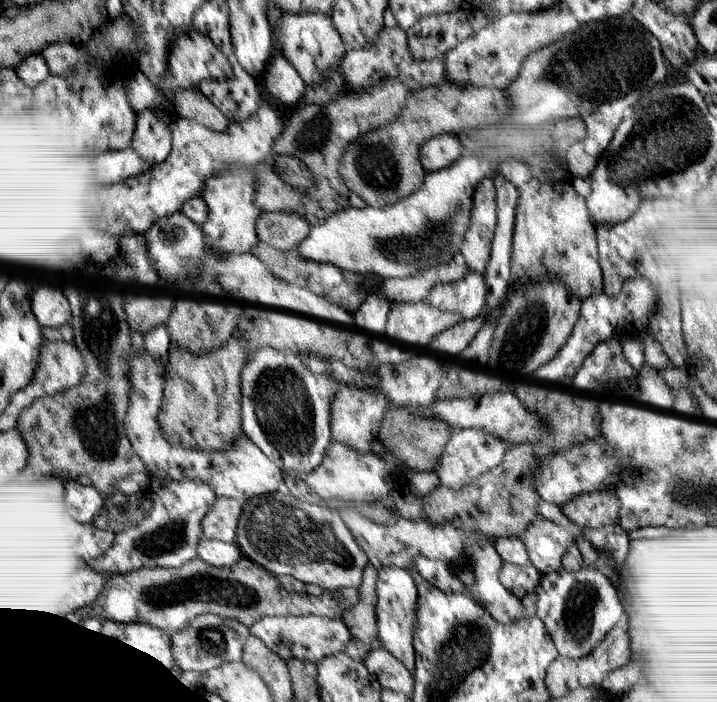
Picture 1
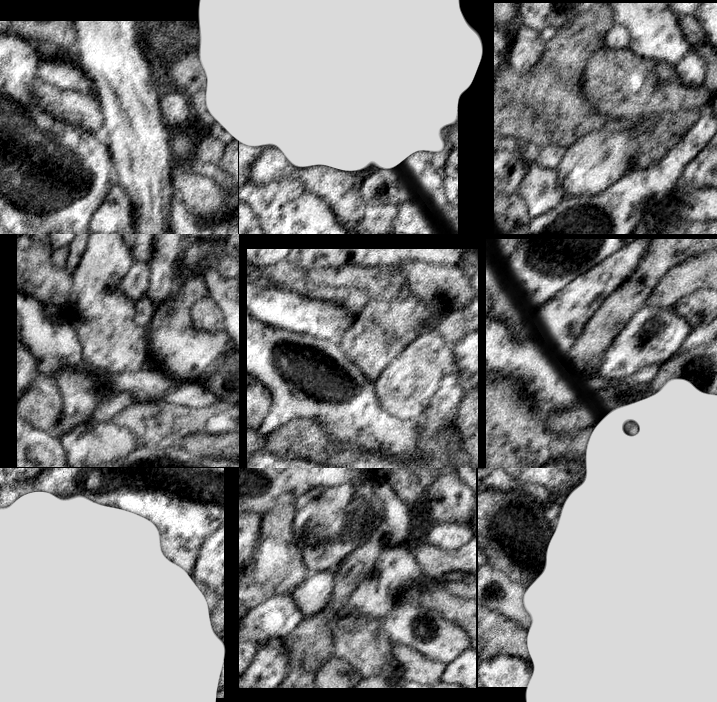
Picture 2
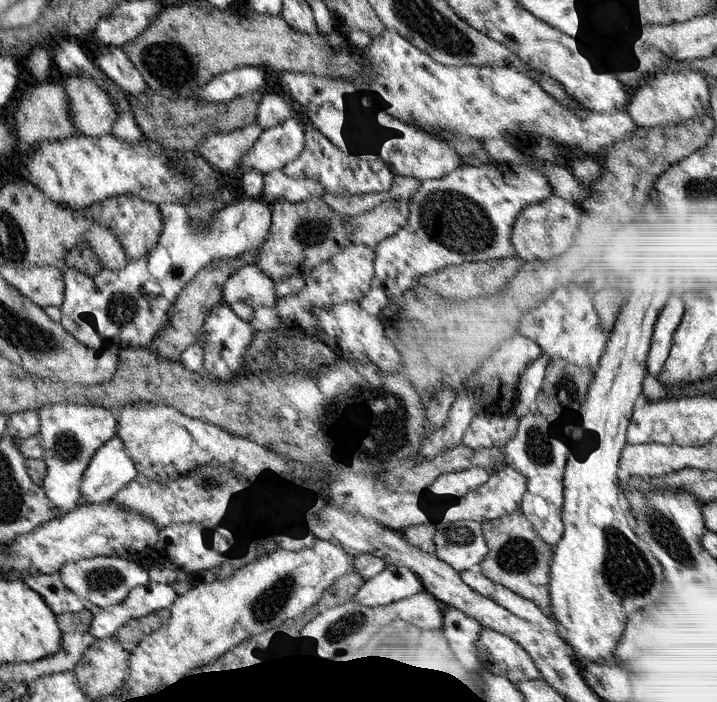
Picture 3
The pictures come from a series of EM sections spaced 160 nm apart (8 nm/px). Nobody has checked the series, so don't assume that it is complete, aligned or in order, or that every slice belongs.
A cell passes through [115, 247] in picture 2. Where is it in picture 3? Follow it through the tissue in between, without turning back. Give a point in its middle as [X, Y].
[704, 341]

